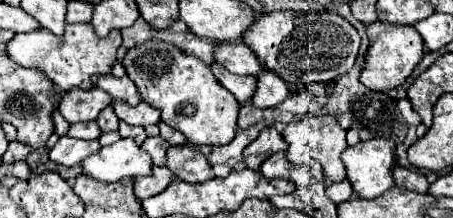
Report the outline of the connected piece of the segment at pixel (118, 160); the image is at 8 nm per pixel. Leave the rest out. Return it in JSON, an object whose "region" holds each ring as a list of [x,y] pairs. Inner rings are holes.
{"region":[[[118,139],[112,145],[100,147],[98,153],[82,163],[86,175],[98,181],[118,181],[122,177],[142,177],[150,173],[152,159],[132,139]]]}

